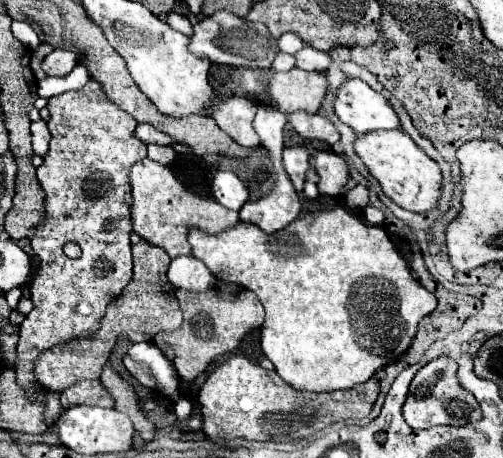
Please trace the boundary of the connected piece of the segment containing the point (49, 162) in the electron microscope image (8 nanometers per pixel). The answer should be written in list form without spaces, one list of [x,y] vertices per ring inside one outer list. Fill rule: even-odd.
[[[90,79],[82,89],[78,91],[66,91],[62,95],[56,95],[48,99],[48,129],[52,133],[50,151],[44,157],[44,163],[38,167],[38,181],[42,189],[46,191],[46,217],[44,221],[34,229],[34,235],[30,239],[30,245],[34,253],[38,255],[38,273],[34,275],[30,283],[30,297],[34,303],[34,309],[26,315],[26,321],[20,325],[20,339],[16,347],[16,381],[22,389],[38,393],[36,399],[44,403],[44,417],[48,427],[54,427],[54,423],[64,413],[64,407],[60,405],[60,393],[44,389],[36,375],[34,375],[34,361],[40,353],[56,347],[66,345],[74,339],[92,339],[92,335],[100,329],[100,321],[106,313],[106,307],[116,299],[122,289],[132,279],[132,219],[130,219],[130,205],[132,205],[132,185],[130,185],[130,167],[146,157],[146,145],[134,135],[136,121],[110,103],[106,97],[102,85],[96,79]],[[66,243],[78,243],[82,249],[82,255],[78,259],[68,259],[62,251]]]

